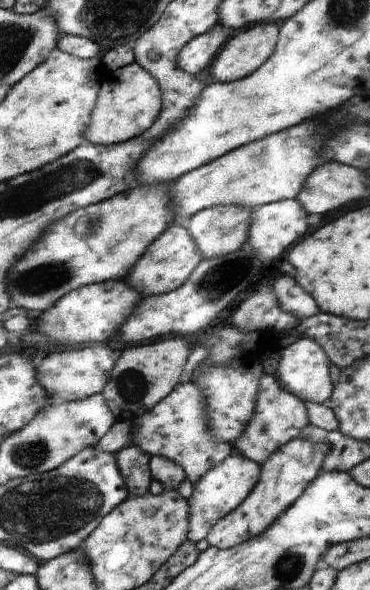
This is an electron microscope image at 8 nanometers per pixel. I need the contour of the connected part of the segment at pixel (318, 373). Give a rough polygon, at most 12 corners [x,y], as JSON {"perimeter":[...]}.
{"perimeter":[[297,337],[274,365],[279,385],[323,404],[333,383],[326,351]]}

